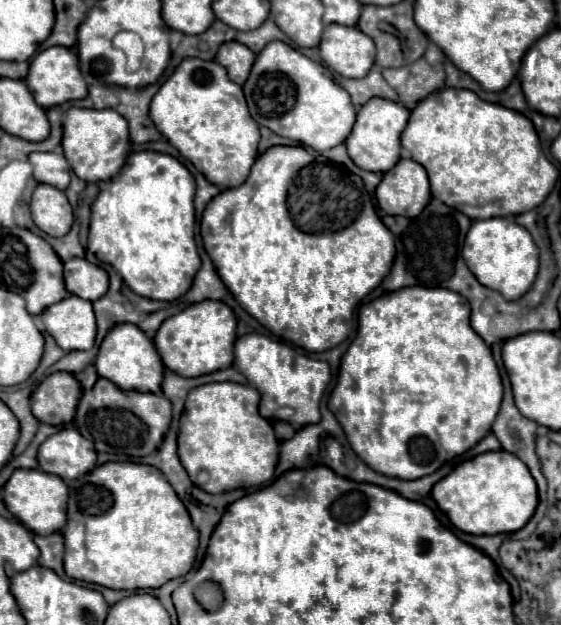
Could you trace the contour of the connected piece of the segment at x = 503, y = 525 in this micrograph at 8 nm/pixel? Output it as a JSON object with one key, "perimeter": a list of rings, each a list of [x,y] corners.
{"perimeter":[[[483,452],[461,462],[431,490],[451,524],[469,534],[511,534],[527,524],[537,508],[537,484],[529,468],[511,452]]]}

